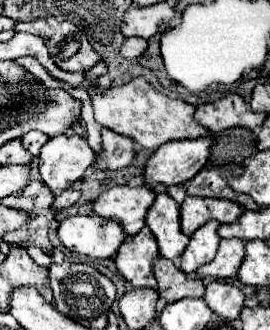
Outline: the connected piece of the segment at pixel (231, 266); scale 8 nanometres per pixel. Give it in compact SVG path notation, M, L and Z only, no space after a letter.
M222 239L216 257L202 265L196 271L198 279L212 277L212 279L224 279L224 277L236 277L238 267L242 263L242 255L246 255L246 241L242 239Z

